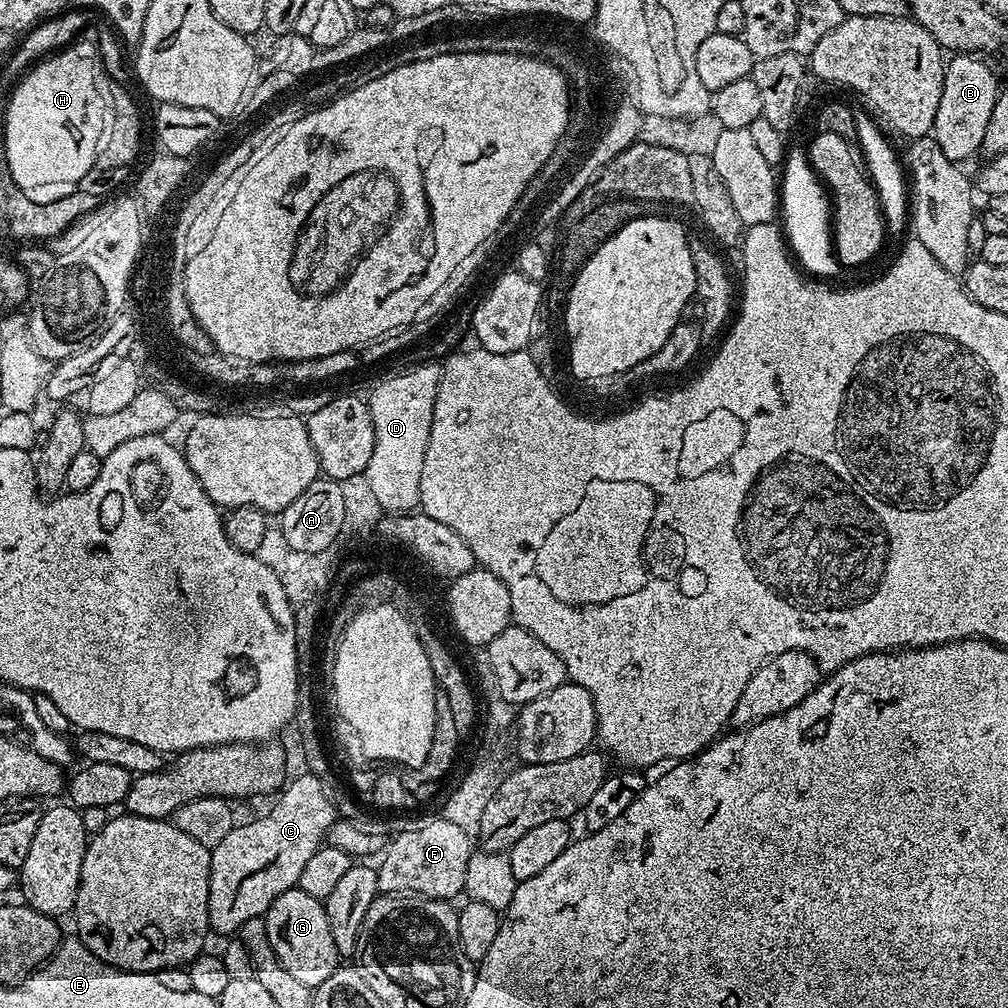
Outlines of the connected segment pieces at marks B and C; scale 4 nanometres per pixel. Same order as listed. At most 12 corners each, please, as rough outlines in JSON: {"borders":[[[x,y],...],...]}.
{"borders":[[[976,54],[944,65],[930,135],[946,158],[980,152],[1002,87]],[[307,770],[211,849],[208,927],[299,885],[338,818]]]}

